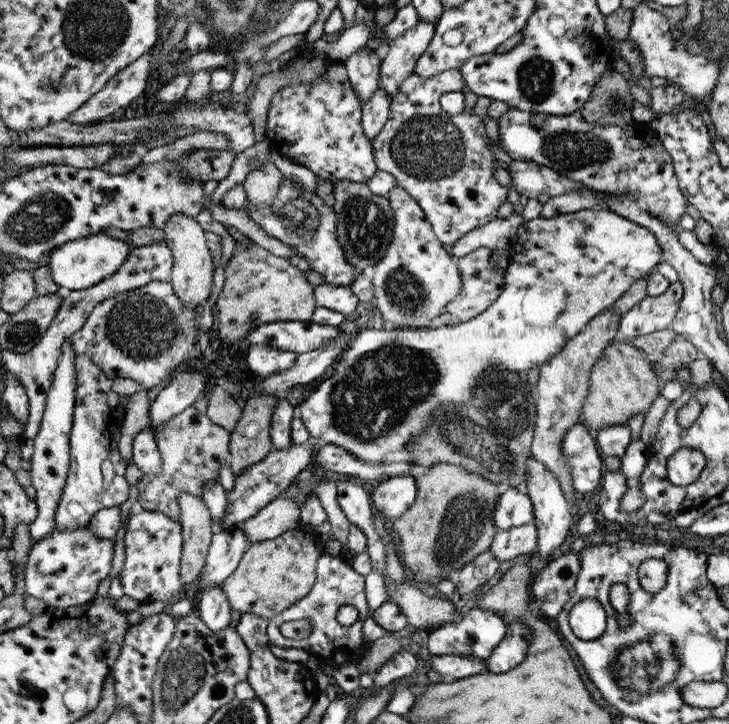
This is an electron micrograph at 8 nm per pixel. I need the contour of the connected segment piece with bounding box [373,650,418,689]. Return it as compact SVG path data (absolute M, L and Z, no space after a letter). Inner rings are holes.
M400 650L393 654L389 661L386 661L374 674L376 688L386 688L392 682L407 677L418 666L418 660L410 651Z

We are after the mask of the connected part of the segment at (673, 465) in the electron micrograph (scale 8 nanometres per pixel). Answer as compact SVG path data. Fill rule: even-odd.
M681 448L667 459L667 478L676 487L688 487L699 480L707 465L699 450Z

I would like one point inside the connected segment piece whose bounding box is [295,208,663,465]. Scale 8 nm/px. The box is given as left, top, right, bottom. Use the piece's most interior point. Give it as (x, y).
(564, 271)

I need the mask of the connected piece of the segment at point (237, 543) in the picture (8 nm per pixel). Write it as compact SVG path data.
M242 529L215 531L203 568L198 590L201 592L212 585L222 585L236 570L246 550L249 548L248 536Z

